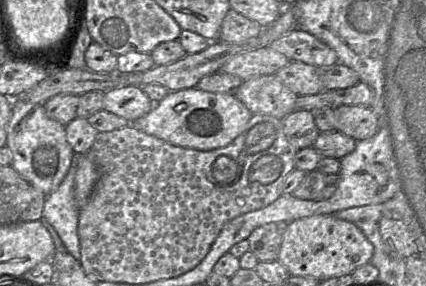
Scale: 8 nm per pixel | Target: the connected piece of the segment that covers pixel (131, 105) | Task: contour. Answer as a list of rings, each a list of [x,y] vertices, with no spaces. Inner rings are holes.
[[[124,85],[104,93],[103,109],[126,120],[135,121],[154,107],[141,86]]]

